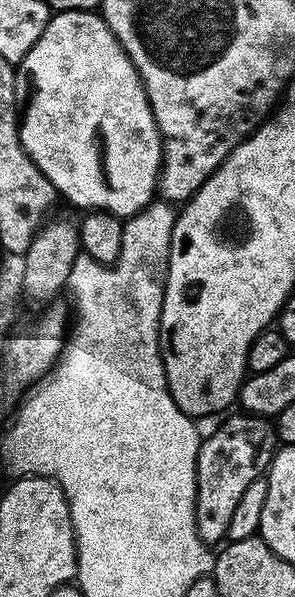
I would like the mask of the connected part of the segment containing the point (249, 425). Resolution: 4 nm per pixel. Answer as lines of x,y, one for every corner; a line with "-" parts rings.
245,411
228,418
207,441
205,438
199,444
194,506
196,531
205,545
214,547
226,541
228,522
236,512
244,490
269,469
279,445
275,426
267,418
251,417

